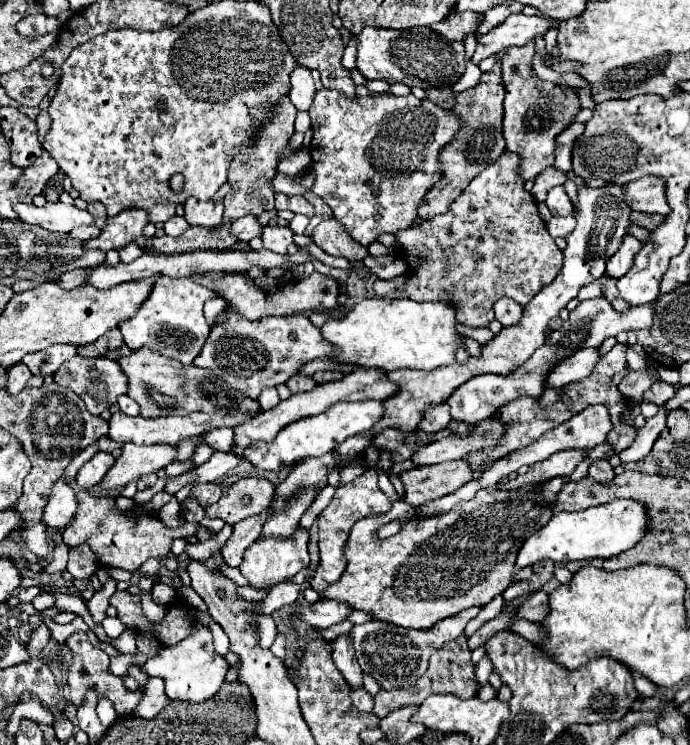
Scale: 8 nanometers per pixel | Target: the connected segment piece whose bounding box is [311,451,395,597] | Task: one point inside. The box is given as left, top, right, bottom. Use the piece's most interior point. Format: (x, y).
(353, 501)

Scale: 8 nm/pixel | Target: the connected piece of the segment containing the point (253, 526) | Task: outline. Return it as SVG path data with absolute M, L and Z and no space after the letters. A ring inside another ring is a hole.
M255 515L253 519L243 519L243 521L235 523L233 535L227 539L225 547L221 549L223 557L227 557L227 567L241 565L245 551L259 537L259 527L263 527L263 515Z

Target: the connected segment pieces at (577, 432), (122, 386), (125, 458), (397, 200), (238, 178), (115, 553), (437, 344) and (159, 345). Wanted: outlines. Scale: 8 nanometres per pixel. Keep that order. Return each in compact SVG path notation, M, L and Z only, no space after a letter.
M589 405L587 409L583 409L579 415L571 417L567 423L561 423L559 427L555 427L555 431L549 431L547 435L543 435L543 439L539 439L539 443L533 443L531 447L525 447L525 449L519 449L519 451L513 451L509 455L505 455L499 463L495 463L495 467L487 469L479 479L473 479L471 483L467 483L465 487L461 487L459 491L451 493L451 495L445 495L437 501L429 501L425 505L419 507L419 517L427 517L427 515L437 515L437 513L443 513L443 511L451 511L451 507L455 507L459 501L465 501L465 499L471 499L481 487L489 487L489 485L495 485L499 483L501 479L505 479L509 473L517 471L521 465L533 465L537 461L543 461L547 459L549 455L557 453L557 451L565 451L565 449L593 449L593 445L597 443L603 443L607 439L607 433L611 431L611 415L609 415L609 409L607 405Z
M75 355L69 361L65 361L59 371L55 373L55 381L63 387L73 389L87 405L87 409L93 415L101 415L103 411L111 409L117 403L117 397L123 395L127 391L127 377L123 375L121 367L107 359L107 357L83 357L83 355Z
M125 443L121 457L115 461L107 477L103 477L103 483L99 487L103 489L117 489L125 487L131 479L137 479L145 473L159 471L165 465L169 465L177 457L175 445L135 445L135 443Z
M321 89L315 93L309 115L313 127L313 141L309 145L315 169L313 193L333 209L335 219L365 247L383 233L409 229L419 219L417 209L423 197L443 179L441 151L463 127L463 121L455 111L443 109L429 99L419 101L413 95L395 97L391 93L347 99L339 91Z
M283 95L271 107L271 115L267 117L267 121L255 129L253 141L247 147L243 147L243 151L239 155L235 155L235 159L229 167L229 179L227 179L231 185L231 191L223 197L225 219L235 221L243 215L261 215L263 211L275 209L273 179L277 175L279 163L293 157L299 151L307 151L305 147L299 147L299 149L289 147L289 139L295 133L295 127L293 127L295 117L297 117L295 105L289 101L289 95Z
M79 491L79 511L75 513L73 521L63 529L63 543L71 549L87 543L91 551L97 557L99 567L115 567L125 571L139 569L147 559L167 559L171 551L171 541L177 537L189 539L197 535L199 523L183 523L177 529L167 527L155 513L147 513L143 509L133 511L121 511L115 505L115 499L111 495L99 495L97 491Z
M373 297L359 301L345 319L329 321L321 327L323 337L337 347L337 361L359 365L361 369L435 369L457 361L457 351L465 349L457 331L457 309L449 299L413 301Z
M161 277L155 283L149 299L137 311L137 315L119 323L127 347L129 349L149 347L153 351L159 351L163 357L177 359L183 365L191 365L211 333L211 325L203 315L203 305L211 297L217 297L217 293L211 291L209 287L199 285L191 277L185 279Z

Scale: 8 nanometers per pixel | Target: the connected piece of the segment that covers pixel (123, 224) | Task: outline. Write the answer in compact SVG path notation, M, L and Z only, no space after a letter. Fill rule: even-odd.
M137 207L125 209L117 217L109 217L101 235L97 239L85 241L83 247L101 249L101 251L109 251L109 249L119 251L125 245L129 245L133 239L143 235L145 225L149 225L149 213L145 209L137 209Z

